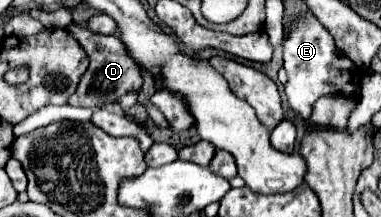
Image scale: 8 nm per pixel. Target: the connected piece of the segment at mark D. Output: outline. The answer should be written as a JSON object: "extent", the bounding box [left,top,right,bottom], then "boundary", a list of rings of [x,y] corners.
{"extent":[67,24,143,108],"boundary":[[[71,24],[67,30],[83,46],[83,50],[89,54],[89,60],[91,60],[87,72],[83,74],[83,80],[79,82],[75,94],[69,100],[71,106],[87,106],[87,108],[109,106],[109,104],[115,104],[119,100],[119,96],[141,88],[141,84],[143,84],[141,68],[127,54],[127,48],[123,46],[123,42],[117,42],[117,36],[101,36],[101,34],[89,32],[77,24]]]}

